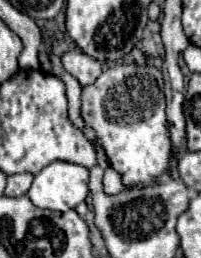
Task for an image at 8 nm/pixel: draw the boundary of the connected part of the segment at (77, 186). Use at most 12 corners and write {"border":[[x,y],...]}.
{"border":[[54,161],[28,191],[40,209],[68,211],[88,195],[88,169]]}

